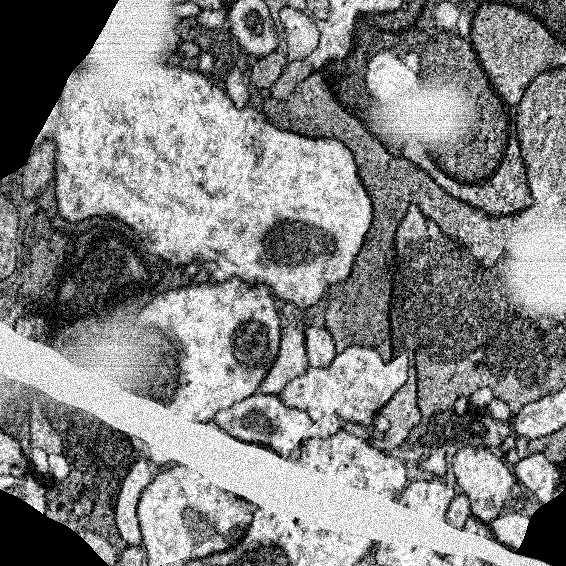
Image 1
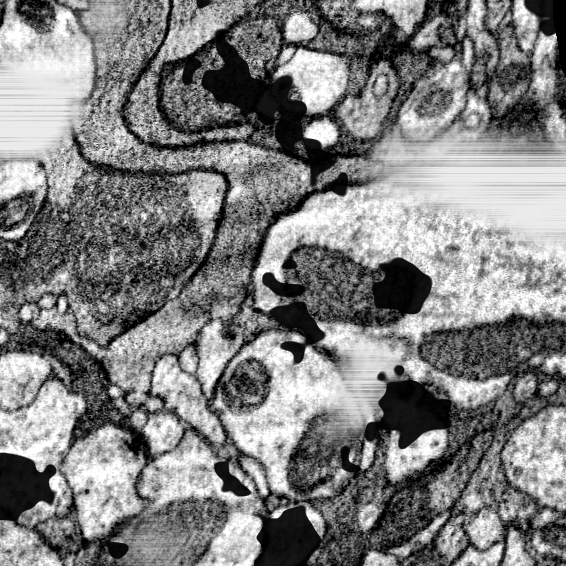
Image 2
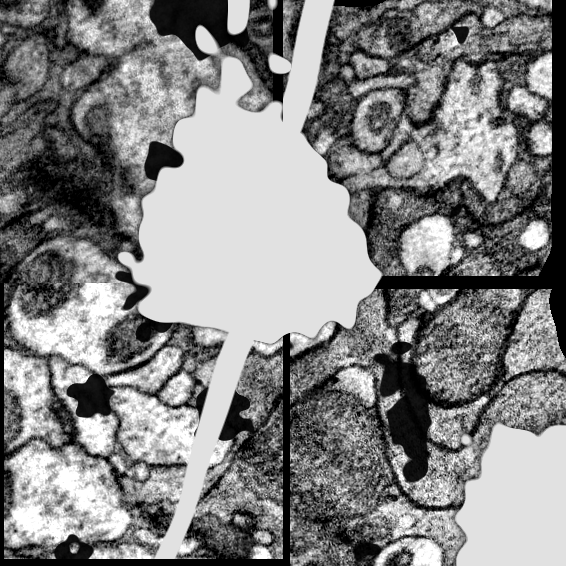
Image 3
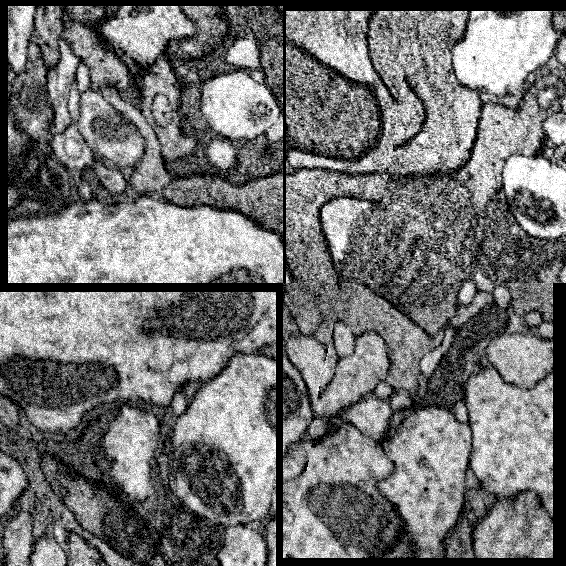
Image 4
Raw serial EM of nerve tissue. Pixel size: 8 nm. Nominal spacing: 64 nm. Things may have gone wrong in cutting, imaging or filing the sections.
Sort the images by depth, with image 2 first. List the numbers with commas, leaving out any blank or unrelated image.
2, 4, 3, 1

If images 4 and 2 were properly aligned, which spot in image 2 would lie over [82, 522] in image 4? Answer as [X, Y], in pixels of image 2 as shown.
[454, 491]

